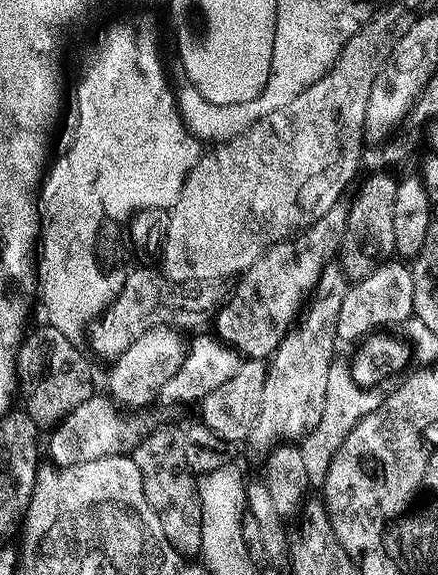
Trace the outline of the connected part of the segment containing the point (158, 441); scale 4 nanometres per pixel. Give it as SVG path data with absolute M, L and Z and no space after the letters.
M157 427L145 440L138 442L131 452L135 465L139 465L139 477L143 477L143 493L147 497L147 505L155 509L155 517L159 517L159 525L163 525L163 533L167 533L167 541L180 555L193 557L201 550L201 503L197 499L197 484L192 472L189 472L183 461L184 430L177 427Z

